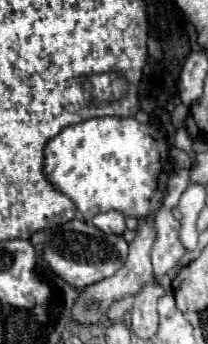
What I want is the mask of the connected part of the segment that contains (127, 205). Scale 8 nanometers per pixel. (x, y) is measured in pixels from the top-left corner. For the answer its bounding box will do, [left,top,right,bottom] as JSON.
[44,117,168,221]

